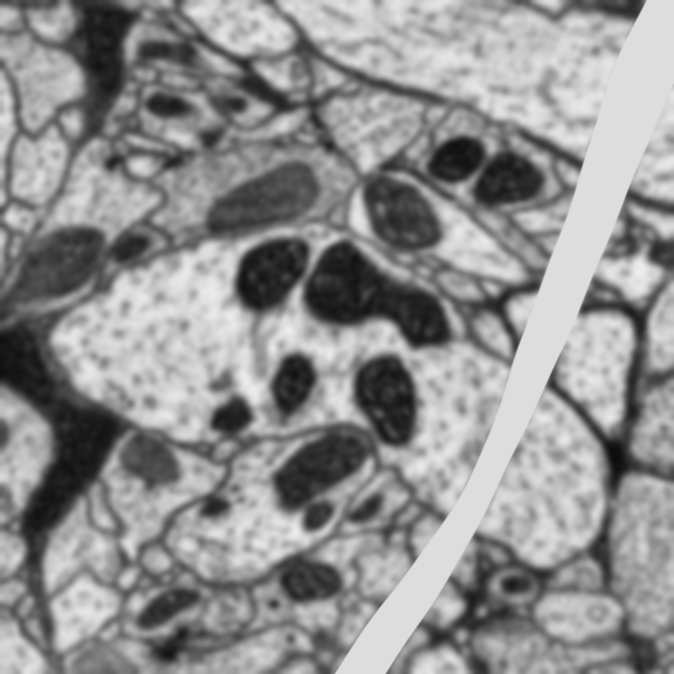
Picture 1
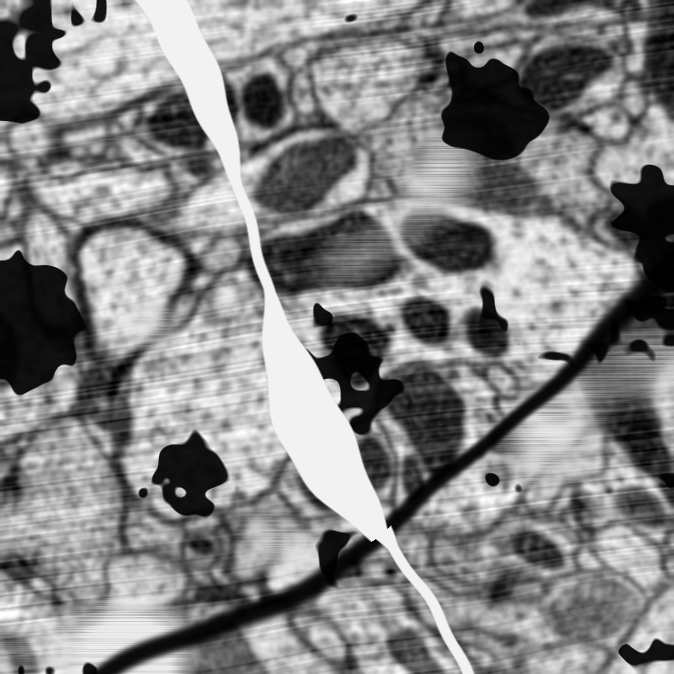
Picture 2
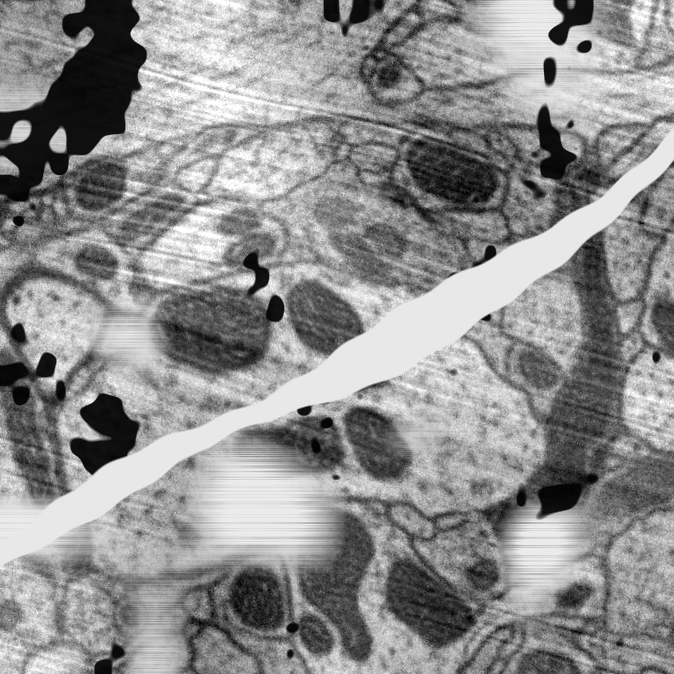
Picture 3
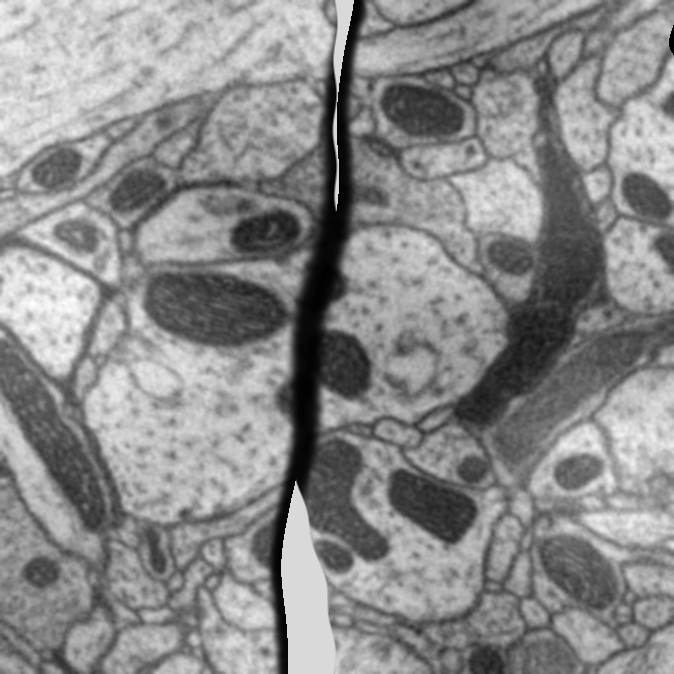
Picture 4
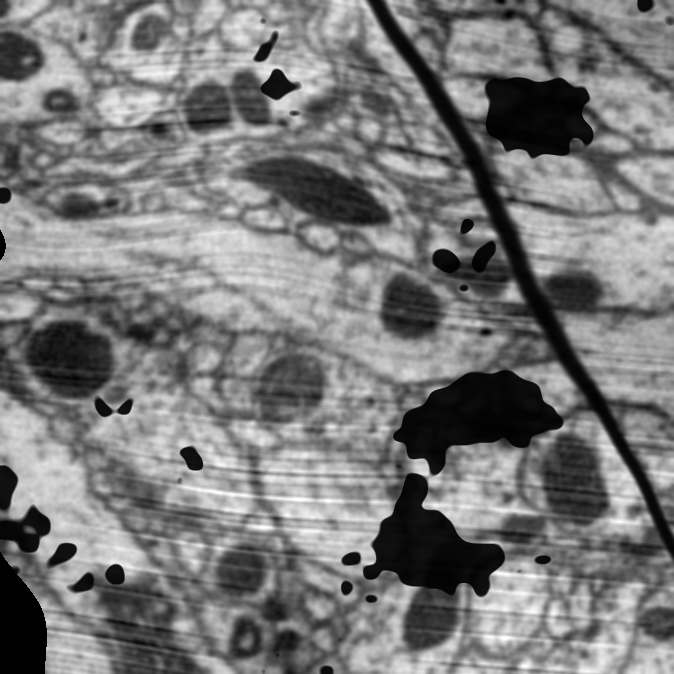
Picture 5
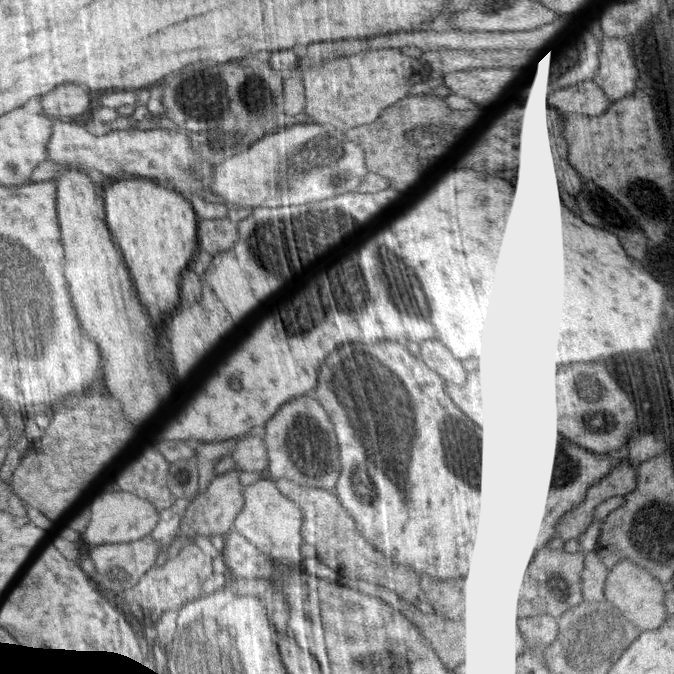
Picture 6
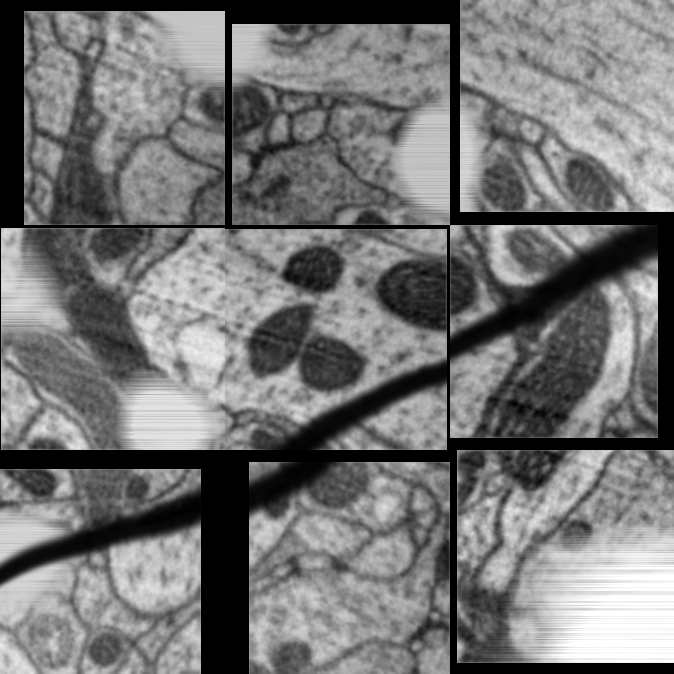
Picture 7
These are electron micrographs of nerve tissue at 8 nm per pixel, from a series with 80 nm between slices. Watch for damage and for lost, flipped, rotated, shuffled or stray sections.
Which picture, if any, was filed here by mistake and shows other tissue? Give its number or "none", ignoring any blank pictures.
5

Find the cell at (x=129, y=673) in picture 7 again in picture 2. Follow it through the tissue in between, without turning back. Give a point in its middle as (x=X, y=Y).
(x=565, y=669)

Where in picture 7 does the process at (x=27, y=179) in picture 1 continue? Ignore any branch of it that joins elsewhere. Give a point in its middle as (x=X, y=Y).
(x=54, y=81)

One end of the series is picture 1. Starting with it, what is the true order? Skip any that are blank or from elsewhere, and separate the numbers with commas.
1, 2, 6, 3, 4, 7

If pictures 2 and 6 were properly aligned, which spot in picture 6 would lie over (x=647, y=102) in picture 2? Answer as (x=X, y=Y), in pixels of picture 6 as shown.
(x=621, y=82)

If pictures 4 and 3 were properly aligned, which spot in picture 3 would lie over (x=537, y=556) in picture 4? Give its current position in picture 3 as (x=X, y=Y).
(x=514, y=670)

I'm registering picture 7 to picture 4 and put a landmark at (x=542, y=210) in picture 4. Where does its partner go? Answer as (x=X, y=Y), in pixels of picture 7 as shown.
(x=107, y=195)

